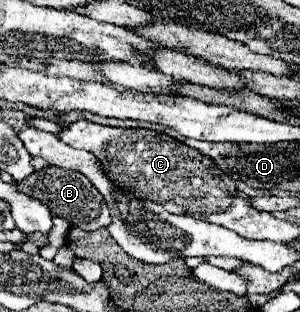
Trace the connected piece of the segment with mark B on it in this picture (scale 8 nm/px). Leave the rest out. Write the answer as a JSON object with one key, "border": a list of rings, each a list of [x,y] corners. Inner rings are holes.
{"border":[[[46,167],[42,171],[32,173],[22,185],[18,185],[22,191],[30,193],[30,197],[38,197],[40,201],[46,201],[46,205],[52,209],[54,215],[64,217],[70,221],[70,225],[80,227],[84,231],[94,231],[100,227],[110,225],[110,213],[104,197],[98,193],[98,189],[78,171],[62,169],[62,167]]]}

